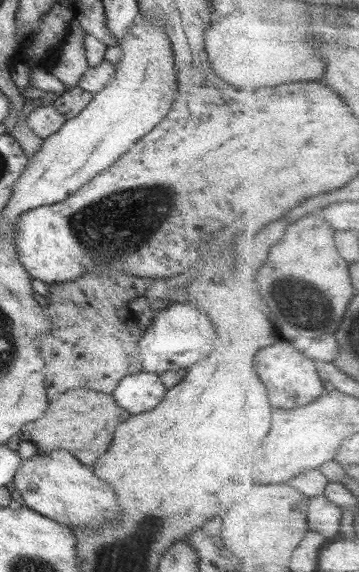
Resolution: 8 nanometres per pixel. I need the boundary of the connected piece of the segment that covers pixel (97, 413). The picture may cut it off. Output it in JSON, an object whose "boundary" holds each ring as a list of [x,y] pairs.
{"boundary":[[[88,388],[72,389],[57,396],[55,402],[51,402],[49,408],[45,410],[43,418],[39,418],[31,424],[25,424],[19,436],[22,440],[35,444],[41,454],[51,454],[55,448],[67,450],[77,460],[81,460],[81,464],[93,466],[97,462],[97,458],[103,452],[107,452],[117,424],[127,420],[131,414],[125,412],[123,408],[119,408],[112,395],[94,392]]]}

